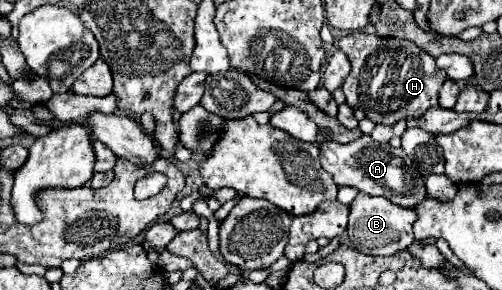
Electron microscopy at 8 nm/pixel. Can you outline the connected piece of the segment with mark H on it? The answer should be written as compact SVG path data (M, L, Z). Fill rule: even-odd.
M356 31L344 35L338 45L352 63L352 71L348 73L342 85L346 103L352 109L360 107L370 121L394 125L400 119L418 119L426 113L426 109L440 105L438 91L446 75L440 69L436 69L434 59L412 41L398 37L378 37L364 31ZM384 63L386 69L382 71Z

